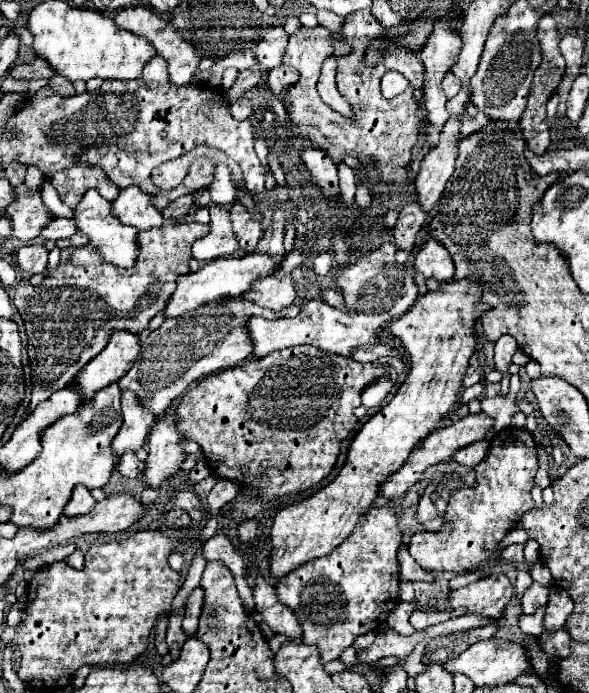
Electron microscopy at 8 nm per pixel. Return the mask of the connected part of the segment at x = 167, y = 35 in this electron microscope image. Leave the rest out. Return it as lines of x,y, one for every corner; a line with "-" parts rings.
139,5
139,7
125,7
125,9
119,9
119,11
115,13
115,25
117,25
117,27
123,27
123,29
127,29
127,31
139,35
139,37
145,37
145,39
155,47
155,51
167,61
167,71
169,71
171,83
175,83
175,85
189,85
189,81
191,81
191,77
193,77
193,73
195,73
195,69
197,69
197,65
199,65
199,55
195,53
193,45
187,43
185,39
181,39
181,37
175,33
175,29
173,29
165,19
157,17
149,7

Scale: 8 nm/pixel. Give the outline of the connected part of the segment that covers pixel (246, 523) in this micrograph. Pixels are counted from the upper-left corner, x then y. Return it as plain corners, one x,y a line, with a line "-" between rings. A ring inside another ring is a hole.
243,519
237,527
237,535
239,535
239,541
241,543
251,543
257,535
257,527
259,527
259,521
257,519

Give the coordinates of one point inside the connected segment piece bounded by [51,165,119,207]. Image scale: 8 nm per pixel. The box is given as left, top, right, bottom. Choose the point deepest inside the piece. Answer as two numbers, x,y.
71,184

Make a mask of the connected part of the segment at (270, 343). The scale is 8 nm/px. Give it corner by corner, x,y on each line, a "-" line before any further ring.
383,243
371,255
365,255
337,271
335,281
347,301
347,309
329,307
327,303
317,303
315,299
311,299
301,307
301,313
293,319
267,321
263,317
251,317
247,321
247,335
253,343
251,357
261,359
277,349
297,345
313,345
327,353
349,357
353,347
377,343
385,327
391,321
399,319
417,299
417,283
411,277
411,269
399,265
395,261
395,253
397,247
393,243

